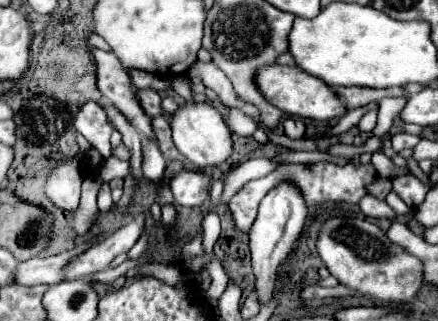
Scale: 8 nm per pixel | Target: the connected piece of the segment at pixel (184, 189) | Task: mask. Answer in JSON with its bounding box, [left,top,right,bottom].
[171,171,211,207]

